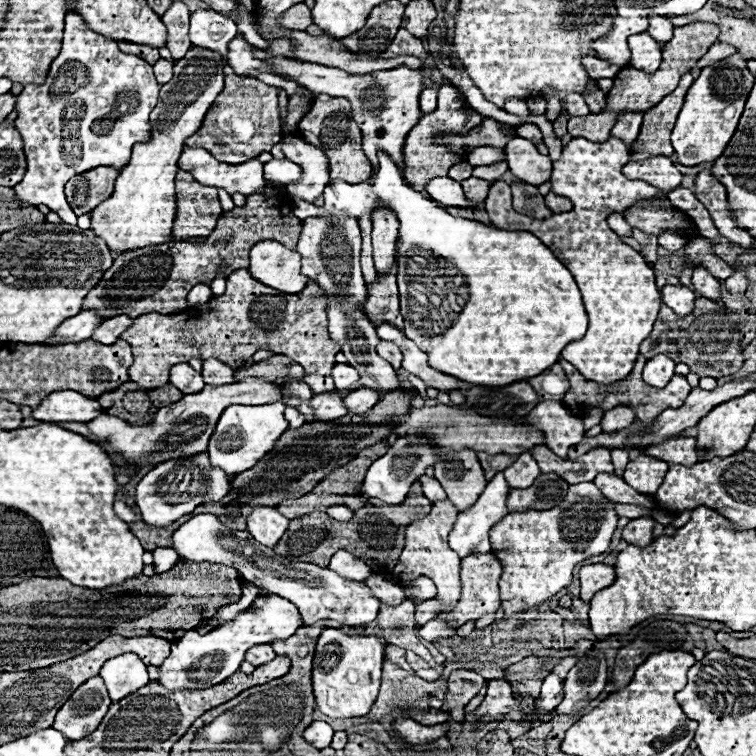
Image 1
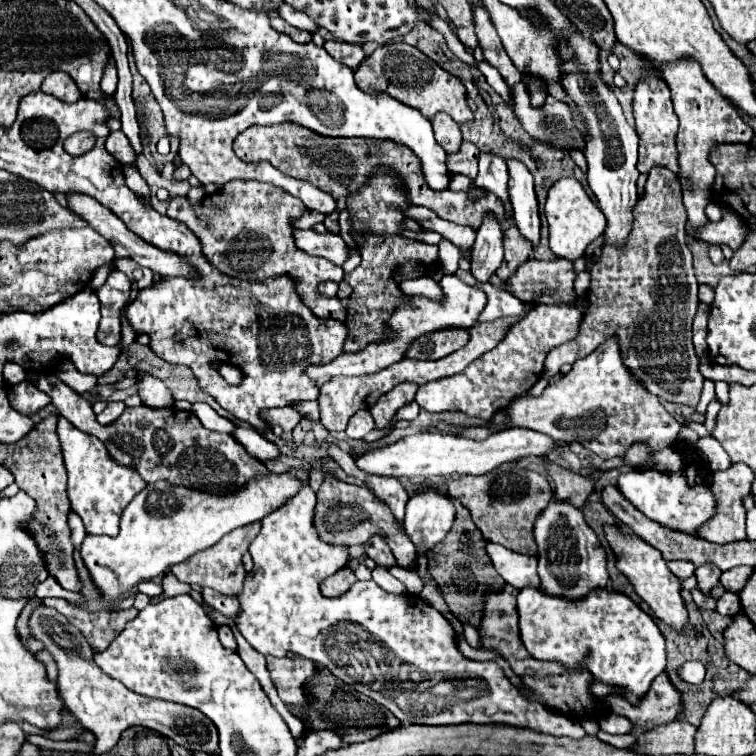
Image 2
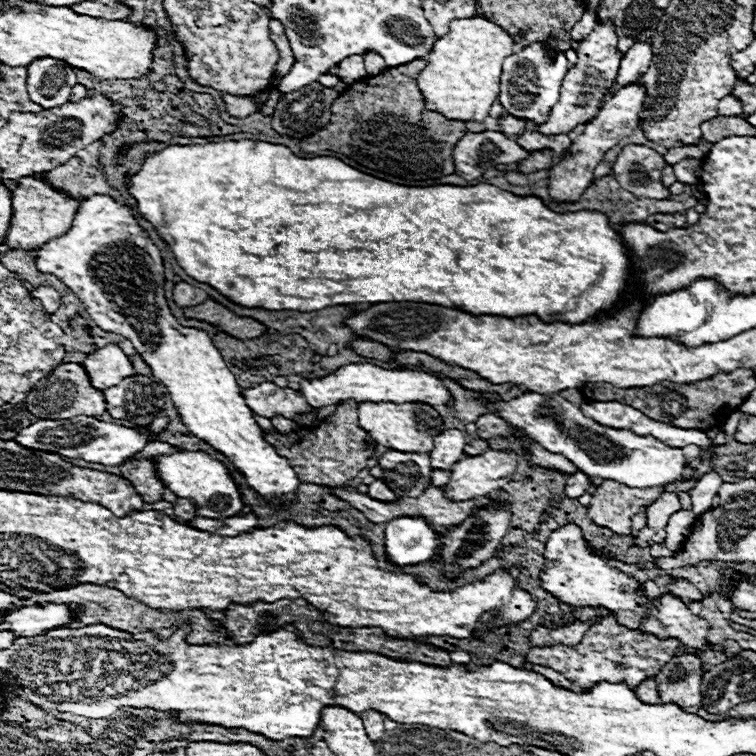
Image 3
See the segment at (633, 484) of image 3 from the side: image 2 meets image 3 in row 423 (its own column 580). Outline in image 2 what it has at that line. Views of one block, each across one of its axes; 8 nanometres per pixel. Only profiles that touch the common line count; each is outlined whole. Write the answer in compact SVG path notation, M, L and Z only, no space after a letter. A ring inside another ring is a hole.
M552 500L550 506L540 512L534 524L534 540L538 544L538 574L544 592L582 598L588 590L608 584L606 550L586 524L582 508L576 508L570 500Z

